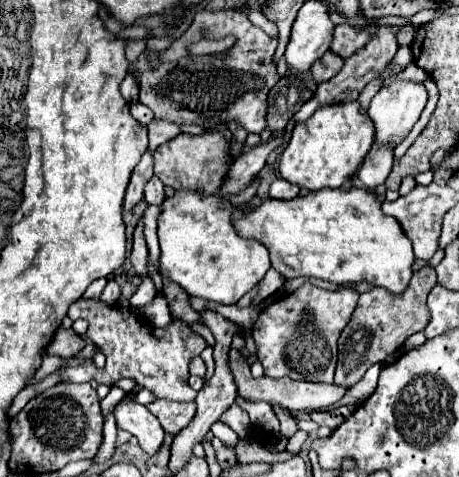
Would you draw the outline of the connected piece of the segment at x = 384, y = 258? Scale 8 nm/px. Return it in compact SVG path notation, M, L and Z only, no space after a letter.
M357 187L349 189L323 189L313 191L305 197L297 195L291 201L281 199L263 199L261 205L249 209L247 205L237 205L233 209L233 227L235 231L245 239L255 239L263 243L269 249L271 267L277 269L285 279L295 277L319 277L331 283L349 285L355 281L369 281L375 287L385 287L391 293L405 291L405 285L409 283L409 277L413 275L411 263L413 263L413 249L407 241L401 225L393 217L387 217L381 213L379 199Z

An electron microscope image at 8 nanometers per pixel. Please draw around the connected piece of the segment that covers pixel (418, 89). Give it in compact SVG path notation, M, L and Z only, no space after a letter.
M397 81L389 87L379 89L379 93L371 99L371 105L369 105L369 117L373 119L377 129L377 143L395 149L409 135L413 125L419 121L419 115L425 103L427 103L427 91L421 83Z

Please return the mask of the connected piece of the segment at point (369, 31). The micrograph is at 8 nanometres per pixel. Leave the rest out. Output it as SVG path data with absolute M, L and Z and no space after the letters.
M370 24L365 29L357 29L351 25L335 25L333 29L333 39L329 45L329 51L333 51L335 55L347 59L353 53L357 53L361 47L365 47L369 43L369 39L377 33L377 25Z

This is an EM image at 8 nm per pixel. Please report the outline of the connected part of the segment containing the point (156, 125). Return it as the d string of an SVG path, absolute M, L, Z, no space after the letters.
M153 119L149 125L149 149L155 149L157 145L177 137L181 133L181 127L177 123L171 121L161 121L161 119Z

